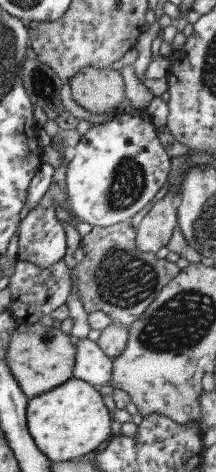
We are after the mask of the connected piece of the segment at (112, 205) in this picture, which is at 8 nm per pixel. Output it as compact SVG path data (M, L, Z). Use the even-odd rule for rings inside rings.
M136 110L113 113L111 120L93 124L70 151L65 171L71 216L93 226L125 222L139 212L167 182L169 161L149 116Z

